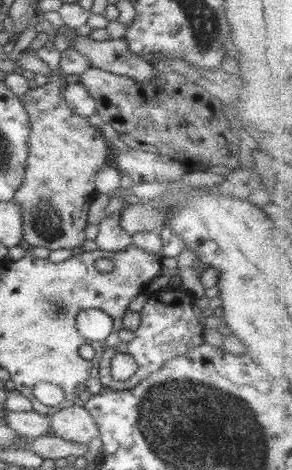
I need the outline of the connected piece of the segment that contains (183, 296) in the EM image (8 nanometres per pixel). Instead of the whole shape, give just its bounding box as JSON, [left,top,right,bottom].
[97,285,206,390]

